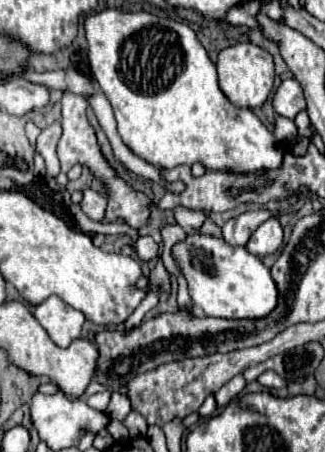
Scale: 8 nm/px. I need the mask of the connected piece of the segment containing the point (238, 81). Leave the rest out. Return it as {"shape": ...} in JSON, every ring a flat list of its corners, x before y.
{"shape":[[232,45,220,51,218,55,218,83,222,93,242,109,260,109,272,93,274,87,274,61,258,45]]}

